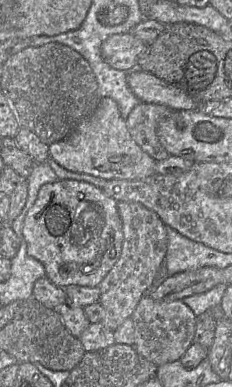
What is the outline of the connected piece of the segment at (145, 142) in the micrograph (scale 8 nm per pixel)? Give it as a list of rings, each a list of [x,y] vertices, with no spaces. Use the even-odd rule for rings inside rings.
[[[140,102],[125,119],[132,139],[155,161],[170,156],[160,143],[157,130],[159,123],[173,111],[176,110],[164,105]]]

